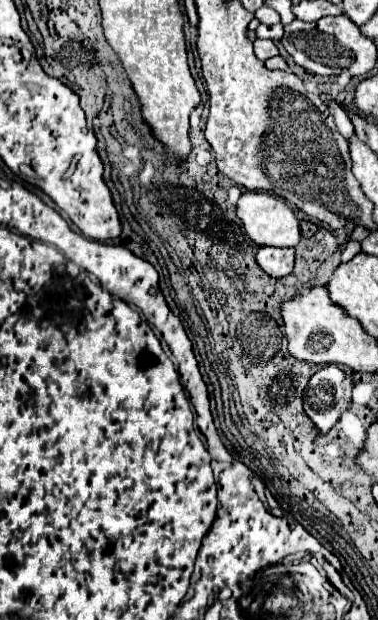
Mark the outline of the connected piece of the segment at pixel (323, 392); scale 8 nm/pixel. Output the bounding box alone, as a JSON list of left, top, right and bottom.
[304,365,352,433]

